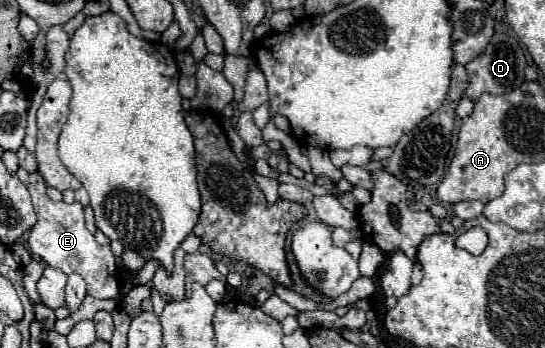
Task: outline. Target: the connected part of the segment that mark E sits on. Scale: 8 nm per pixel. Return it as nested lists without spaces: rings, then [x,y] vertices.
[[[34,172],[30,174],[30,196],[38,216],[38,222],[32,226],[28,236],[30,252],[40,256],[48,266],[64,272],[64,274],[80,274],[88,284],[88,294],[94,298],[116,298],[120,288],[120,272],[110,252],[110,246],[100,246],[94,236],[84,226],[84,212],[82,204],[66,204],[54,202],[46,194],[44,178]]]

